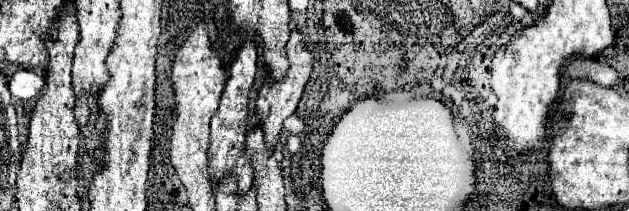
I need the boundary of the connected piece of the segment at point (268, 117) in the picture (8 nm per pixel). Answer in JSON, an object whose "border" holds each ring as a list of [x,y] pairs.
{"border":[[[294,26],[292,32],[290,32],[290,40],[286,44],[286,54],[290,58],[290,68],[286,72],[286,76],[280,80],[280,82],[272,82],[270,78],[264,82],[260,94],[258,94],[258,118],[260,118],[260,126],[264,128],[264,138],[266,138],[266,144],[270,148],[276,146],[278,138],[280,138],[280,132],[282,132],[282,122],[294,114],[298,102],[300,102],[300,96],[304,92],[304,88],[310,78],[310,74],[313,68],[314,56],[312,52],[306,48],[306,42],[300,34],[300,30]]]}

